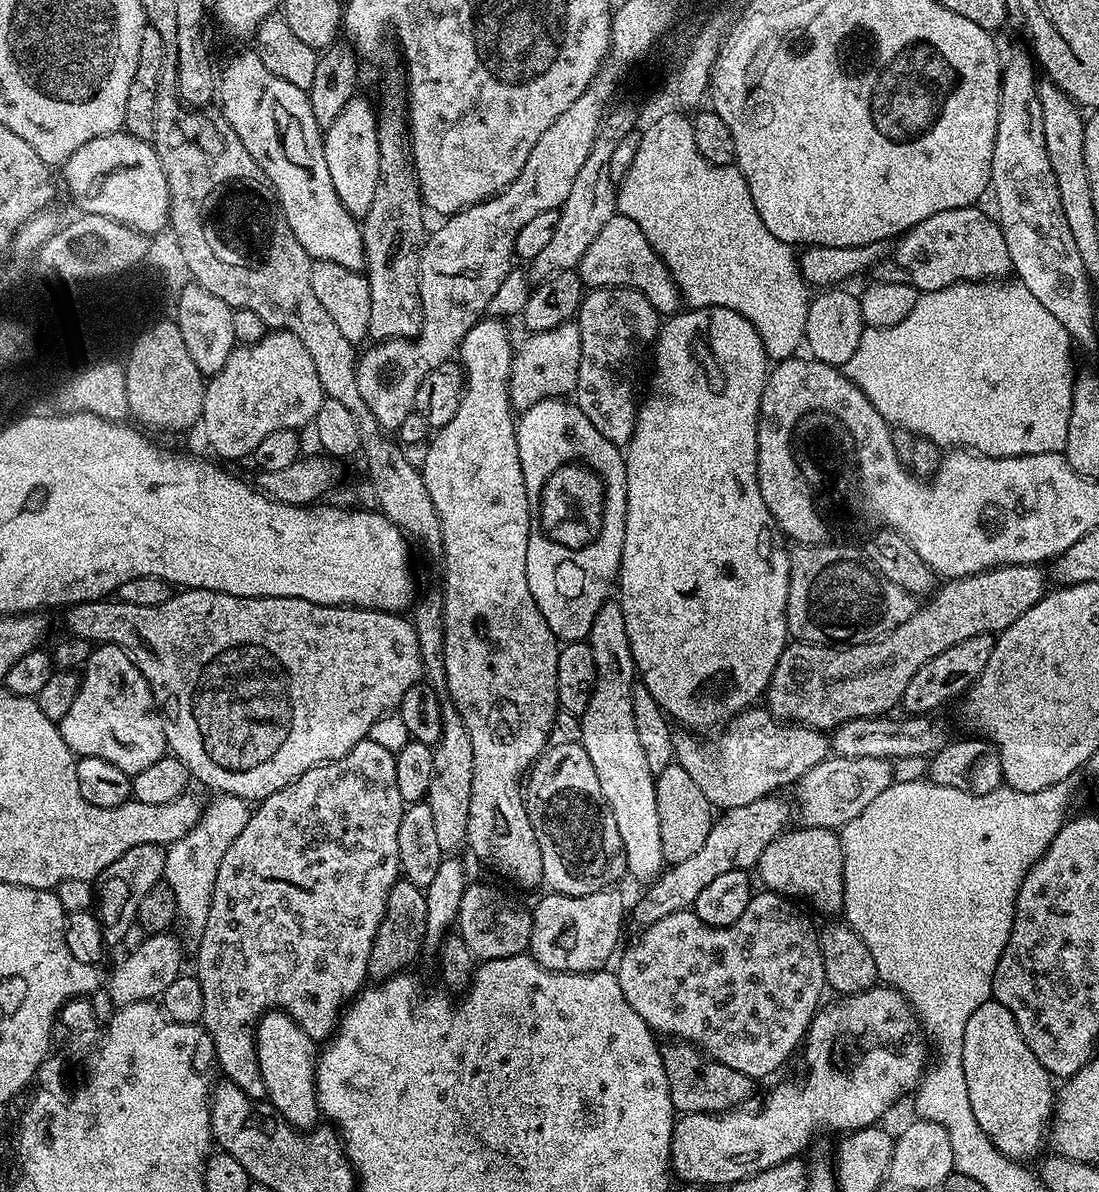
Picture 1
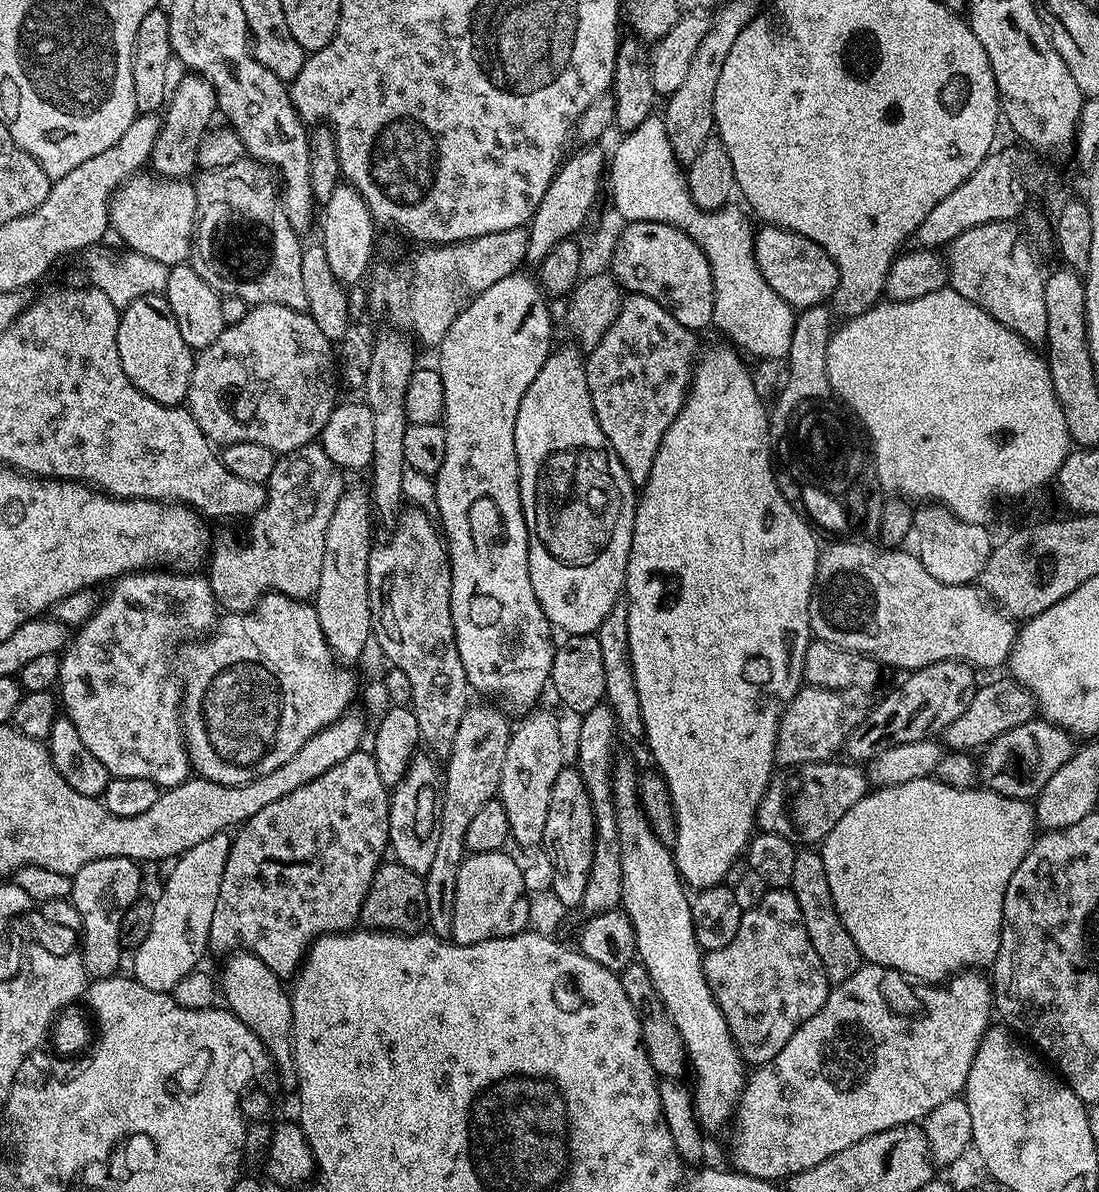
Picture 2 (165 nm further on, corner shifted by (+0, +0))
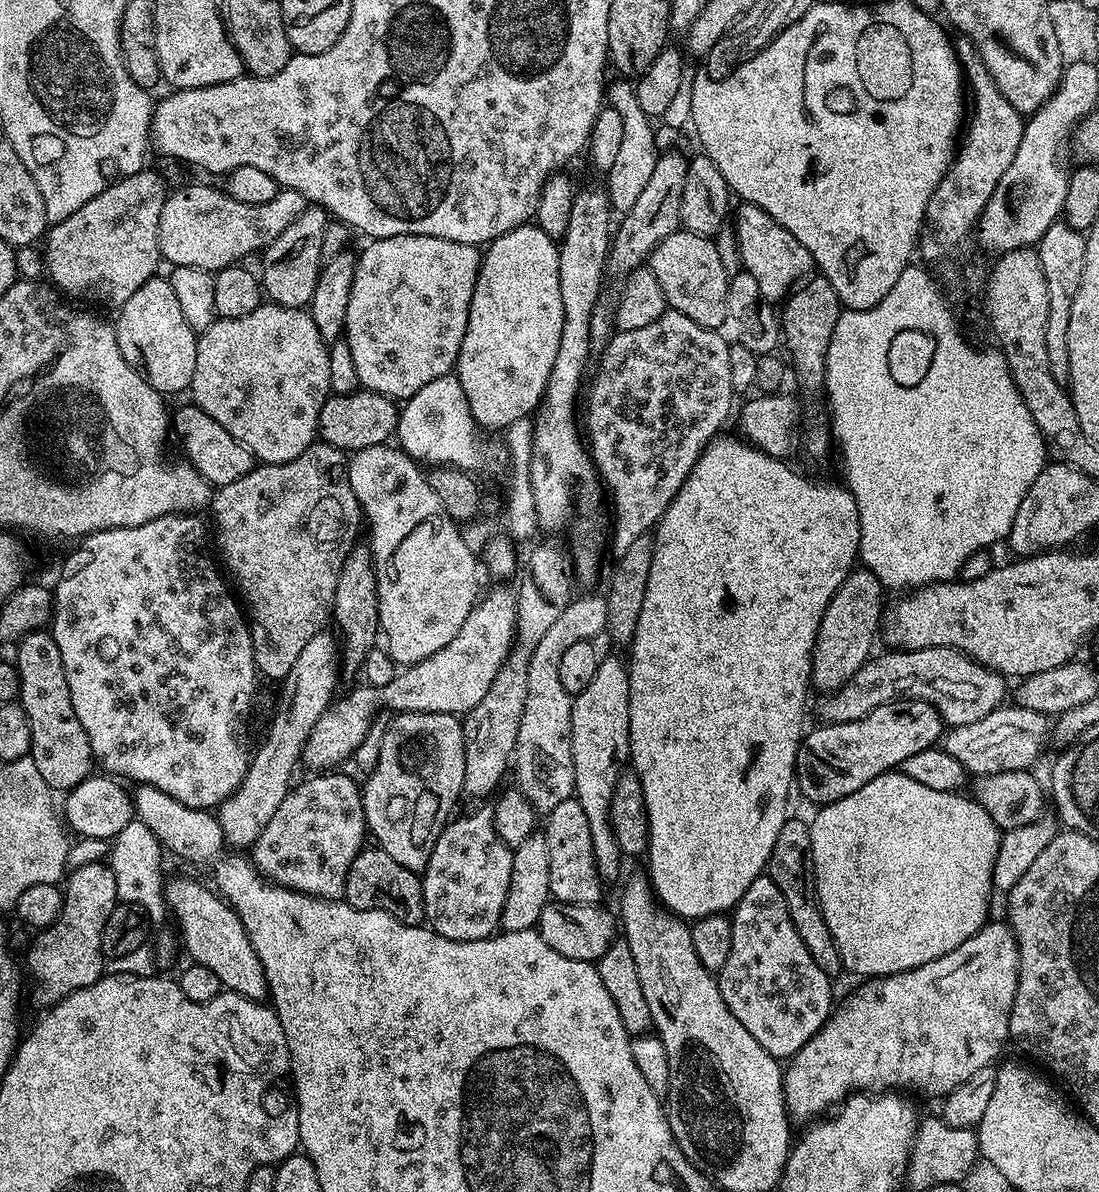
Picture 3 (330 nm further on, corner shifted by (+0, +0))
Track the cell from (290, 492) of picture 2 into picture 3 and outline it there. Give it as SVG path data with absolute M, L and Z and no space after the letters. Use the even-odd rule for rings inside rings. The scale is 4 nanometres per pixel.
M314 442L298 458L290 458L290 462L260 464L250 474L238 478L238 482L216 488L210 501L211 512L219 559L230 576L232 571L231 579L234 584L236 579L235 587L238 592L240 587L239 595L250 617L257 673L282 682L290 674L290 666L298 662L298 654L302 654L306 642L325 631L342 564L358 543L356 535L362 532L360 503L354 498L354 490L350 490L345 453L329 444Z

